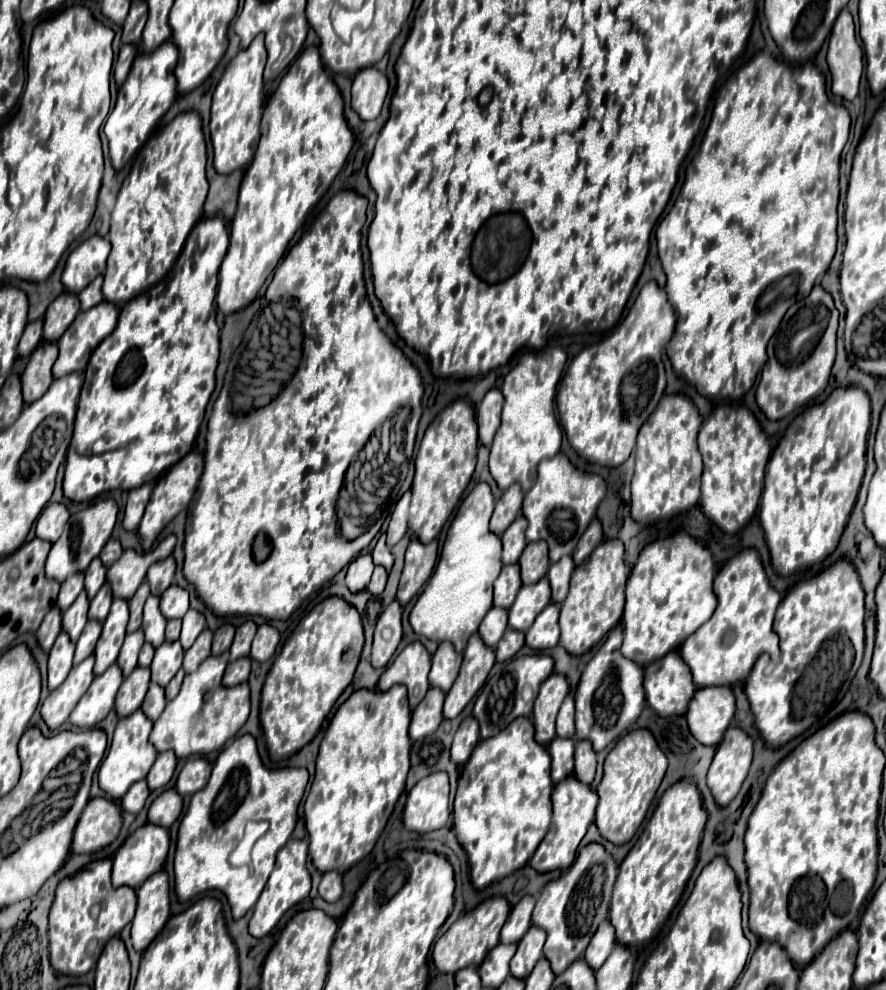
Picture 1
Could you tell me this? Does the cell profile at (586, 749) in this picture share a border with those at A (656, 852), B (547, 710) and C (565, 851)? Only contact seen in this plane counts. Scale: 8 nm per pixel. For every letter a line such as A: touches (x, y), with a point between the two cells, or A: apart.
A: apart
B: apart
C: touches (579, 779)

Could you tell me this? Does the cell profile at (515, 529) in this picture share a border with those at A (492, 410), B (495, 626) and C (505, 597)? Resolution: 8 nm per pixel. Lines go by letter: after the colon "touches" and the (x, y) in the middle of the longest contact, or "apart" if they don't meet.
A: apart
B: apart
C: touches (510, 563)

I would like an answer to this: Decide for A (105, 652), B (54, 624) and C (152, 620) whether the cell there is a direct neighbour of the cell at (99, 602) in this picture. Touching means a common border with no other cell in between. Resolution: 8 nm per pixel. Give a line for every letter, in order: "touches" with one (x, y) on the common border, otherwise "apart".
A: touches (108, 611)
B: apart
C: apart

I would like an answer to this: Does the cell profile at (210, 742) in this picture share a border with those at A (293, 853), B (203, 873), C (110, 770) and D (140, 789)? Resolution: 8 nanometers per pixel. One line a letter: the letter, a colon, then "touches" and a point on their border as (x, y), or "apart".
A: apart
B: touches (225, 744)
C: touches (150, 741)
D: apart

